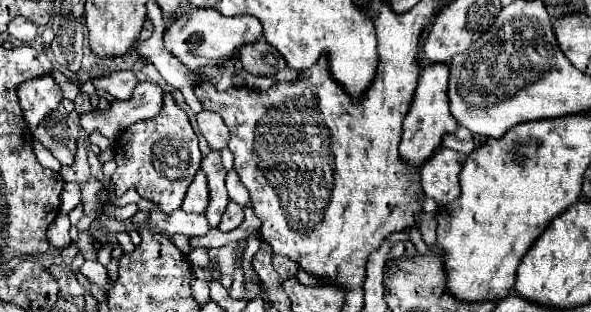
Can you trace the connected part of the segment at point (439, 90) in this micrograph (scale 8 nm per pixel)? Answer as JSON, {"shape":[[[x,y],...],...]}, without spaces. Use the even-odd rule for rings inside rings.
{"shape":[[[429,63],[423,67],[419,85],[413,97],[413,105],[403,121],[403,137],[399,145],[399,155],[407,165],[421,167],[439,147],[443,141],[443,135],[455,133],[457,121],[449,111],[449,99],[447,99],[447,81],[449,81],[449,67],[443,63]]]}

